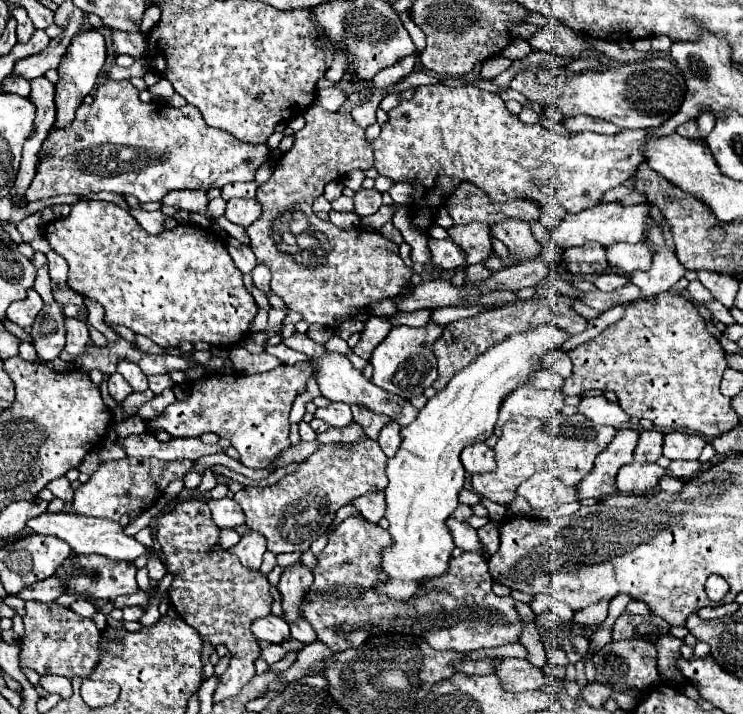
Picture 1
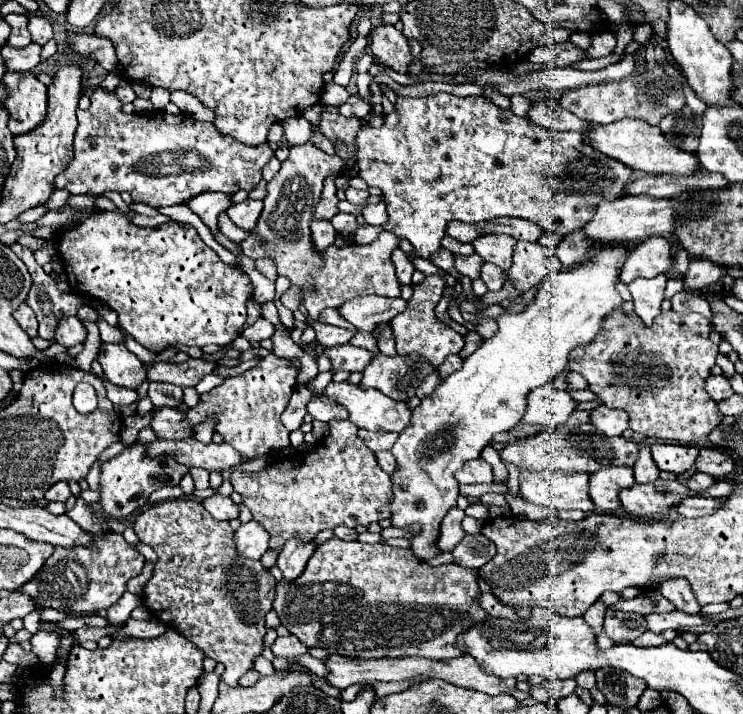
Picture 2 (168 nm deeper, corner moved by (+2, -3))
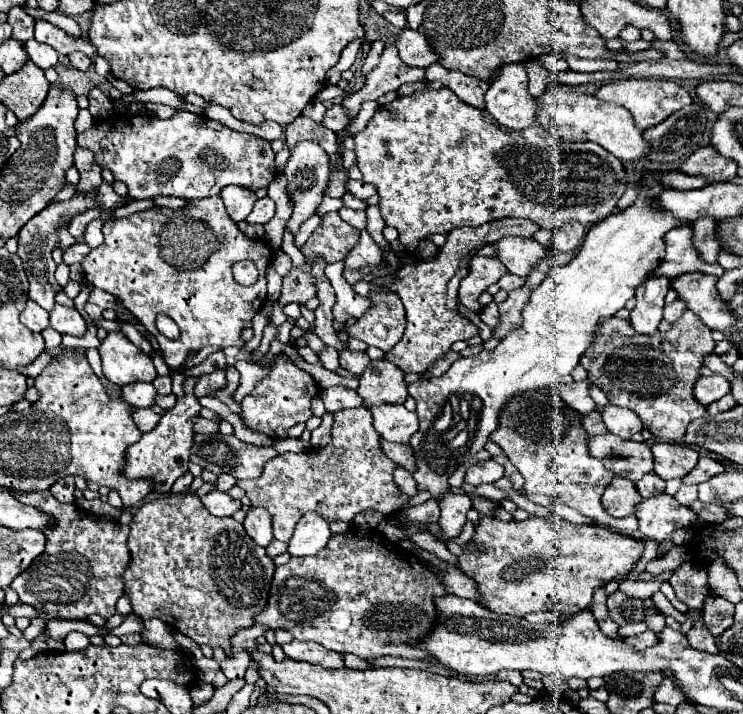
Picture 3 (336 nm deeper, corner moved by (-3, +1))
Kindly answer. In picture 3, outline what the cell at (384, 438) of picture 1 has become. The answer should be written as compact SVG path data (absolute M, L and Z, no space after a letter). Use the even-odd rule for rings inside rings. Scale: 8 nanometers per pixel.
M396 466L396 470L394 470L394 482L396 482L398 486L402 486L402 490L406 490L406 494L410 494L410 496L416 496L416 494L418 494L410 470L406 470L406 468L402 468L402 466Z

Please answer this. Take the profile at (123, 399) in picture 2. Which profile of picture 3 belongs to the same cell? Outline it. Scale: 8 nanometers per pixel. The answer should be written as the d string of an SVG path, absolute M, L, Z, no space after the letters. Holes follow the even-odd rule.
M136 382L136 384L128 384L122 388L122 396L128 404L138 406L138 408L148 408L154 404L156 398L156 390L152 384L146 382Z

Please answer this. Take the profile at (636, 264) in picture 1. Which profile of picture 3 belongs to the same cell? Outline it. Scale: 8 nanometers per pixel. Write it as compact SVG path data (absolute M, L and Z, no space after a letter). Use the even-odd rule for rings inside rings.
M678 226L666 232L664 236L664 258L660 260L654 274L676 278L686 272L704 272L714 276L714 264L706 264L698 258L692 246L692 230L690 226Z

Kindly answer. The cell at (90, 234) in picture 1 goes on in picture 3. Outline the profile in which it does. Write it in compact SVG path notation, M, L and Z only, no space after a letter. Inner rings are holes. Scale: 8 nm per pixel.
M218 196L206 198L200 202L200 220L194 220L186 214L168 210L168 208L152 208L146 212L130 214L126 218L112 218L104 224L104 244L92 248L90 254L80 262L84 268L84 280L94 288L110 292L120 298L120 302L144 324L144 328L158 340L160 350L164 352L164 360L170 368L178 368L184 364L186 354L190 350L200 350L204 346L218 346L220 350L228 346L242 346L240 340L242 328L250 326L254 314L262 308L266 300L266 266L272 260L272 250L262 240L246 238L236 222L226 214L222 200ZM240 260L252 260L260 272L258 282L252 286L242 286L232 276L232 266ZM156 316L170 316L178 328L180 338L168 340L156 328Z

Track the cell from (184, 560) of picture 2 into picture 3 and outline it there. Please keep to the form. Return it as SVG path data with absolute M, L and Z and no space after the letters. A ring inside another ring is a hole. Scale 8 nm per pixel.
M194 492L150 498L144 502L130 522L128 548L132 552L132 562L124 574L124 590L130 594L132 612L144 620L160 618L200 646L208 644L230 654L236 632L254 626L254 616L268 606L268 592L276 568L274 562L266 556L262 546L250 540L240 522L212 516Z

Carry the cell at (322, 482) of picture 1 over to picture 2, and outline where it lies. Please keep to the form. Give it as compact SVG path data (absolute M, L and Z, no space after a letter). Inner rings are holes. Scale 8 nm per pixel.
M333 420L329 422L329 434L313 446L313 450L307 452L297 452L277 464L269 464L263 470L255 474L247 474L241 470L231 472L229 482L233 484L235 492L243 496L243 504L251 510L253 518L263 524L263 528L269 532L269 548L281 550L283 544L289 538L301 538L301 540L311 540L317 532L325 528L335 528L335 526L349 526L355 528L357 524L369 526L371 522L379 522L383 518L389 518L389 498L393 498L391 492L391 476L381 470L377 464L375 454L361 442L357 436L357 426L349 420Z

